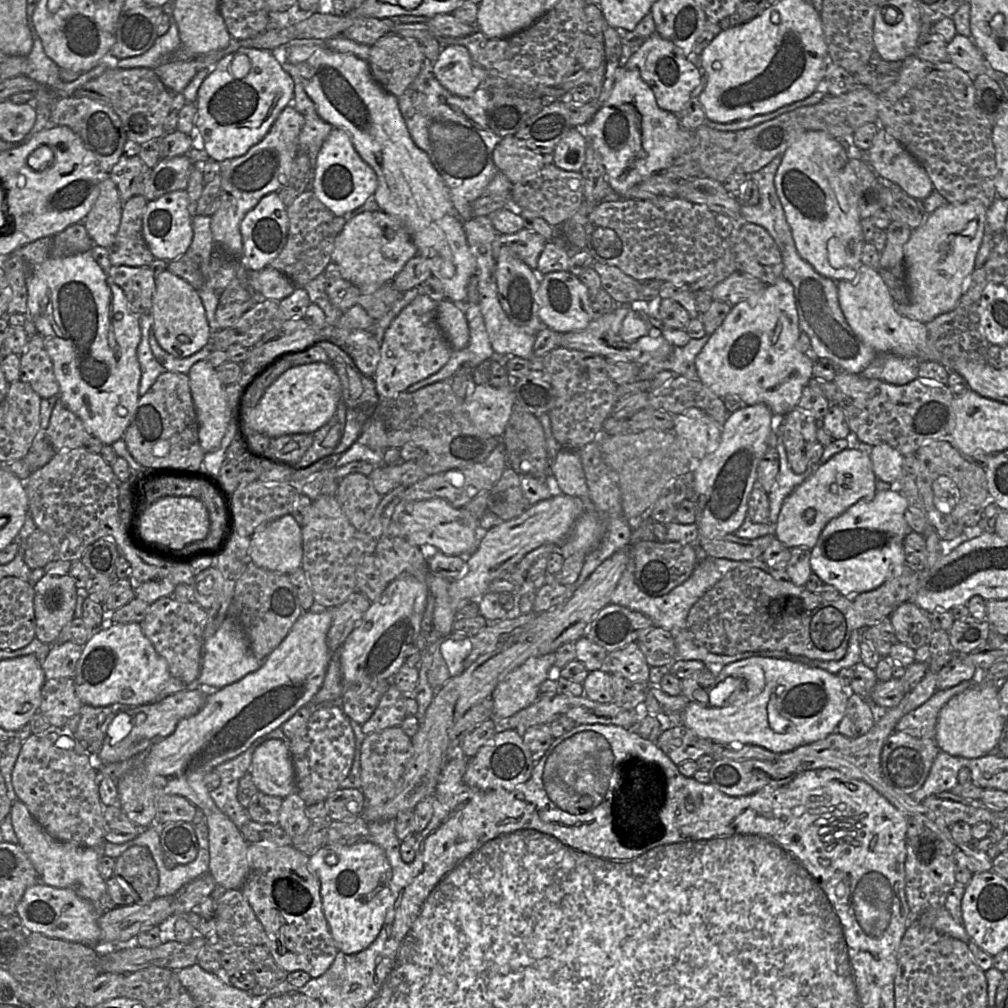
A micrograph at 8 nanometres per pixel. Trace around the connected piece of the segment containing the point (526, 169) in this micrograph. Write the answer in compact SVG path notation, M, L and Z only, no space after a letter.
M515 136L501 139L493 151L493 161L513 185L529 181L544 166L543 155L523 146Z

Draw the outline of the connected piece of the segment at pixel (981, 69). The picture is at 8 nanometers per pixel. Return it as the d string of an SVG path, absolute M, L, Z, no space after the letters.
M960 34L947 44L947 53L948 60L971 77L986 73L990 67L974 41Z

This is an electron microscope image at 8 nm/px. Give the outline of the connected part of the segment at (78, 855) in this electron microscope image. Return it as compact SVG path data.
M20 800L11 805L10 816L18 844L34 865L40 882L60 889L72 889L78 896L89 900L100 914L116 907L112 901L106 880L99 872L102 851L75 843L62 842L52 837L29 812Z

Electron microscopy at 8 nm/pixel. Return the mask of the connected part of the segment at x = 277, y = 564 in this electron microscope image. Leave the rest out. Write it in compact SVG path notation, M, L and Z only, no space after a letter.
M291 514L262 524L250 537L248 560L269 571L289 574L302 564L302 530Z

